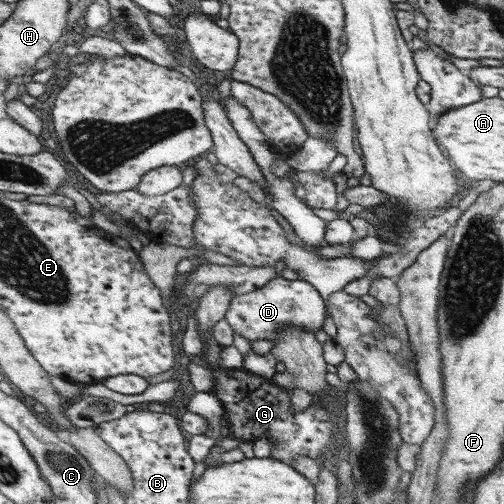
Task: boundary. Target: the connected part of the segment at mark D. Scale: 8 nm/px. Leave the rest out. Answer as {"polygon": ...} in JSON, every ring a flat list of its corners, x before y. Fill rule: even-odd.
{"polygon":[[276,277,262,289,236,295,225,319,229,321,235,333,250,343,255,340,270,340,276,344,281,330,287,330,287,326,316,333,325,324,327,310,325,300,321,298,320,291,312,283,305,279,287,280]]}

